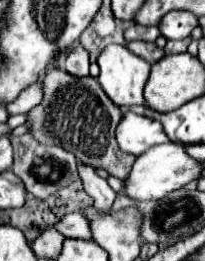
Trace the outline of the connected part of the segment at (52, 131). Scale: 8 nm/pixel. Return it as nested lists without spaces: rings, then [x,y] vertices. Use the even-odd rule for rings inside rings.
[[[50,69],[42,81],[42,103],[32,107],[26,117],[30,135],[42,145],[60,145],[76,155],[84,165],[102,167],[110,175],[122,179],[130,173],[134,163],[132,153],[124,153],[116,143],[116,127],[122,121],[122,111],[104,93],[100,83],[92,77],[76,77],[64,69]]]

